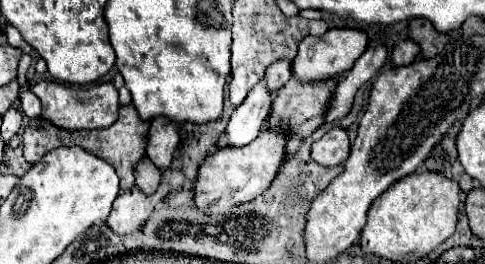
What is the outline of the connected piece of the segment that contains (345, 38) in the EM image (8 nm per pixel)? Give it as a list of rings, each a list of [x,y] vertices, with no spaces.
[[[331,28],[323,36],[307,36],[299,44],[299,52],[293,60],[293,74],[301,80],[323,80],[349,72],[355,60],[367,48],[367,34],[355,28]]]

